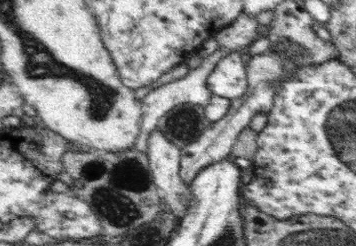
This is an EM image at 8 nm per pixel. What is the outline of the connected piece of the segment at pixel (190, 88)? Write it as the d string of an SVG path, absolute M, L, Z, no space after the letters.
M179 78L163 84L147 93L141 102L141 119L137 140L133 149L147 153L149 134L158 128L159 119L175 106L193 103L200 107L209 104L211 91L207 87L207 78Z

